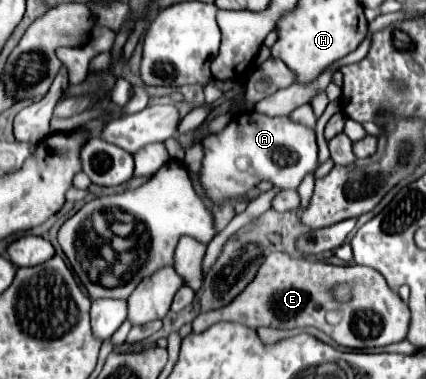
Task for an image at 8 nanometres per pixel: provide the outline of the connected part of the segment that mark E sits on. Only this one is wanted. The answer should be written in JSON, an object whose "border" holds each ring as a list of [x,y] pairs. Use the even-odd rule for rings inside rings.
{"border":[[[270,253],[248,289],[244,289],[244,293],[236,297],[232,305],[216,309],[214,313],[200,313],[192,322],[192,331],[202,333],[218,321],[234,321],[254,331],[260,327],[316,327],[342,347],[370,349],[406,339],[410,327],[410,309],[400,295],[386,285],[386,279],[376,269],[360,265],[336,267],[322,261],[310,261],[306,257],[290,257],[288,253]],[[324,279],[348,281],[354,287],[354,301],[348,305],[338,305],[324,289]]]}

